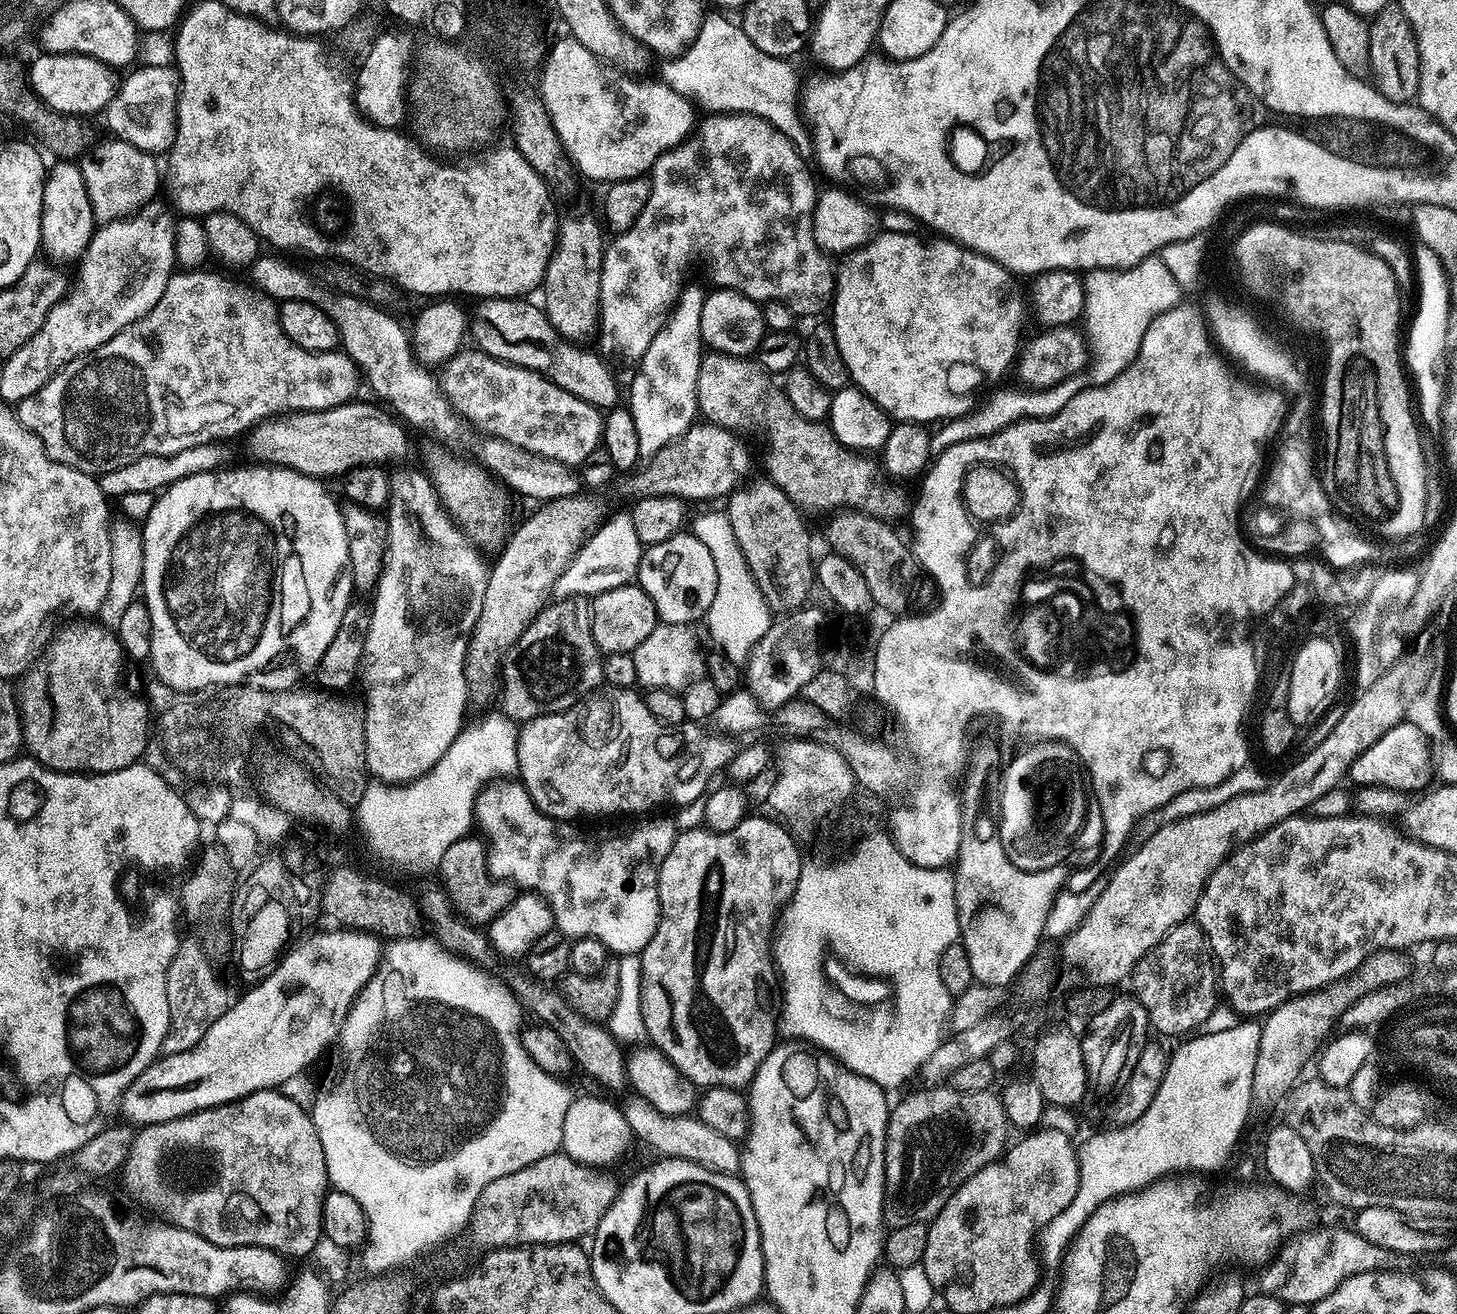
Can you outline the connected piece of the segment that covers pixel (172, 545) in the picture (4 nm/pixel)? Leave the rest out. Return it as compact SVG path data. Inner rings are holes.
M252 466L256 468L228 468L210 472L194 474L190 477L182 477L178 481L163 489L157 495L153 509L142 522L144 534L144 579L142 581L142 599L150 610L150 622L152 623L152 655L150 665L154 671L155 679L164 683L165 689L172 692L198 692L201 690L212 690L215 684L244 684L265 693L287 692L295 689L301 683L304 675L315 673L316 667L320 665L322 654L326 654L326 646L334 642L334 634L338 634L338 626L342 622L342 614L346 614L350 601L354 596L352 587L352 568L349 566L350 554L348 553L348 539L346 538L346 526L340 513L341 505L323 488L321 481L315 476L307 476L301 472L295 472L292 468L281 468L279 466Z

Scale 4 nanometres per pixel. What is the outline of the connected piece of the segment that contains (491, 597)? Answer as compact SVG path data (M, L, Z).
M584 495L541 503L533 516L526 517L517 528L515 525L503 548L499 549L497 556L500 557L496 565L491 565L486 598L482 598L482 612L468 637L464 659L464 678L468 683L468 698L473 705L488 704L492 699L493 703L497 699L504 653L518 642L528 623L549 603L556 580L576 557L584 541L605 519L603 502Z

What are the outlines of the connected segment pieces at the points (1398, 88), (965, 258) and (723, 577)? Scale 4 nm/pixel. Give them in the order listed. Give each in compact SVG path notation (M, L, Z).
M1389 2L1371 17L1370 30L1370 73L1371 83L1390 102L1407 104L1416 100L1420 63L1418 62L1418 42L1402 6Z
M884 232L872 236L868 243L861 245L851 253L852 269L849 272L839 273L834 299L830 305L830 323L834 330L834 338L838 338L838 350L842 350L842 362L846 362L849 381L855 387L863 390L879 408L884 409L889 417L896 422L911 422L913 424L931 425L931 420L943 422L952 419L954 412L948 407L959 396L972 392L988 375L992 368L996 372L1004 372L1013 365L1018 354L1018 347L1022 342L1020 327L1026 316L1026 302L1020 298L1016 289L1017 281L1013 273L994 262L990 257L983 256L955 243L947 238L932 238L923 240L920 236L907 236L904 232Z
M727 511L698 513L693 520L691 517L690 531L702 542L702 546L706 546L706 550L710 550L710 558L714 558L714 570L718 574L714 602L710 602L706 617L708 636L726 658L737 662L747 661L756 643L763 638L766 630L772 628L774 613L760 593L758 582L752 577L746 558L738 546L738 538L734 538L734 526L730 526Z

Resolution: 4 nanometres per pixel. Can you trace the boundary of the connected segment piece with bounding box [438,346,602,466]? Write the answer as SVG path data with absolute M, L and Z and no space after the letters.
M475 346L468 347L451 356L448 363L443 365L441 372L444 373L438 376L441 393L457 417L465 416L478 431L485 432L485 437L505 440L536 456L545 456L563 464L583 465L587 455L601 447L601 409L582 402L582 398L574 398L574 394L562 390L562 386L544 377L543 372L508 364L504 360L487 356Z

